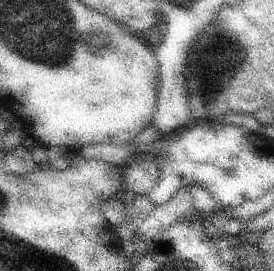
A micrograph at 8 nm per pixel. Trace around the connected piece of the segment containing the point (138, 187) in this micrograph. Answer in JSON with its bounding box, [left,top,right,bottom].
[122,153,160,197]

